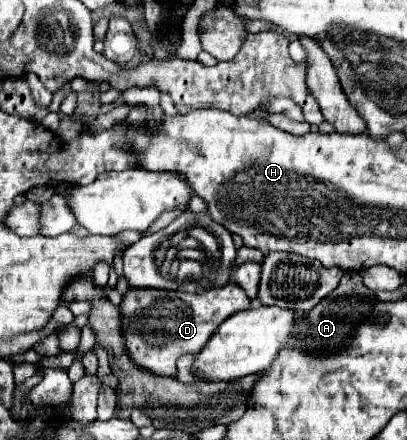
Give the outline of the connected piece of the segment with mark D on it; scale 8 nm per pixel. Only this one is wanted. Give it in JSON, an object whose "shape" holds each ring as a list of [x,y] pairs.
{"shape":[[[236,283],[208,289],[200,295],[162,289],[130,289],[120,303],[122,337],[128,357],[144,371],[176,379],[176,359],[186,353],[200,353],[218,325],[230,315],[250,309],[252,299]]]}

